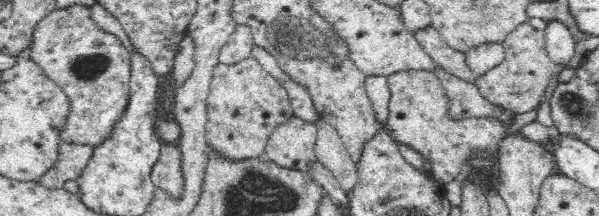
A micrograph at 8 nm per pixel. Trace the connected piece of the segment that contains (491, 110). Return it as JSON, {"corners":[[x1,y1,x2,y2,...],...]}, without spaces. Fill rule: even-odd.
{"corners":[[439,66,432,72,438,76,447,93,449,99,448,115,452,119,495,117,506,121,510,117,511,110,506,110,506,108,500,110,497,104,493,104,479,93,479,89,474,83,466,82]]}

